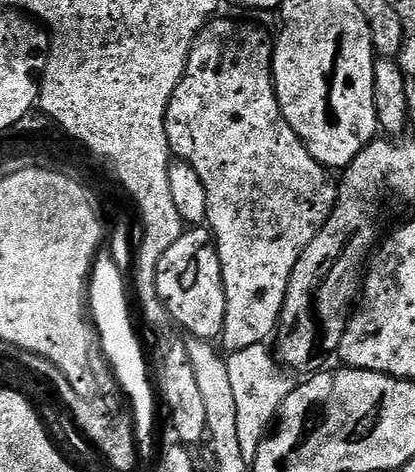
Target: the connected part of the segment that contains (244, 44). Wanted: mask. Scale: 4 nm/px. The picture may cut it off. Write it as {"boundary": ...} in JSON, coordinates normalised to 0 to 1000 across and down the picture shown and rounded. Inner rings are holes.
{"boundary":[[[535,36],[508,38],[463,93],[443,161],[405,220],[400,278],[417,333],[451,343],[465,356],[487,392],[487,405],[496,411],[496,470],[530,542],[530,568],[545,621],[545,659],[540,661],[540,695],[530,733],[537,744],[561,746],[639,727],[646,718],[641,714],[648,708],[653,714],[667,701],[670,672],[684,653],[704,568],[713,568],[713,551],[723,551],[733,525],[742,525],[742,517],[752,517],[761,492],[771,492],[771,483],[786,472],[786,462],[805,436],[810,394],[800,377],[795,386],[793,373],[798,375],[798,371],[790,367],[788,354],[773,352],[752,333],[737,307],[723,297],[723,288],[713,288],[713,280],[704,280],[694,254],[684,254],[684,246],[675,237],[675,220],[660,184],[660,81],[653,66],[648,72],[646,66],[629,64],[627,57],[610,55],[602,47],[561,47],[554,38]]]}

